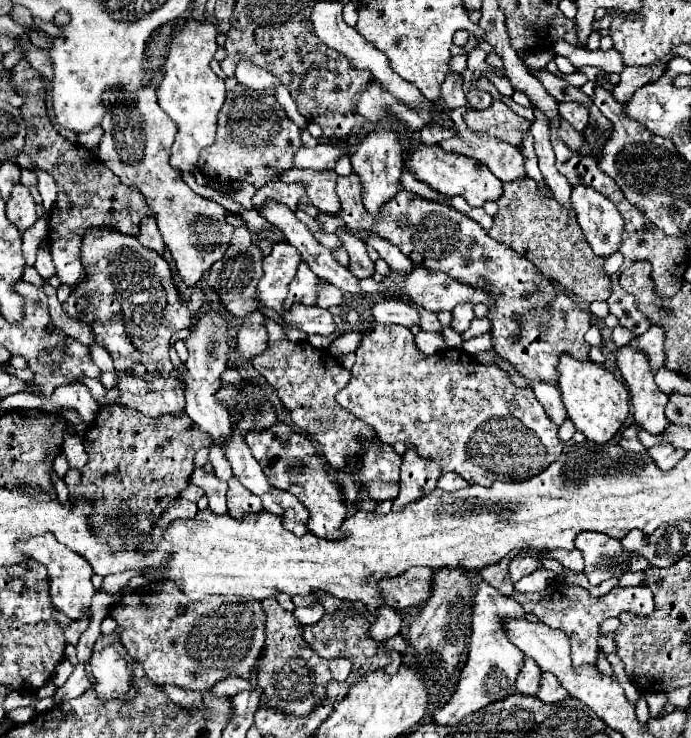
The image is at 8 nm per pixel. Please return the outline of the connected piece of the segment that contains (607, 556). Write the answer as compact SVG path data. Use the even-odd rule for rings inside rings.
M583 531L575 539L575 547L583 553L585 559L585 575L591 585L599 585L619 571L623 575L629 567L631 553L623 551L619 539L611 539L601 533Z

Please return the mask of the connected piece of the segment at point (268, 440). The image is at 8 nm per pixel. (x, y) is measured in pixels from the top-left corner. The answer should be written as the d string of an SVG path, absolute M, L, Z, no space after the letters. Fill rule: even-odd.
M275 423L267 431L251 431L245 435L247 445L253 451L253 457L263 467L269 483L277 489L293 493L309 511L309 531L323 537L323 539L343 539L345 533L341 531L341 523L347 517L347 505L343 491L331 479L327 471L327 461L323 453L315 447L315 443L303 435L293 431L285 423Z

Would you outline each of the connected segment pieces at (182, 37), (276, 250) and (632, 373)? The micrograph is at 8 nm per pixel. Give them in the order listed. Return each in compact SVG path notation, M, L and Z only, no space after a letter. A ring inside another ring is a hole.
M195 19L187 21L187 25L171 41L167 61L163 67L165 69L163 81L157 89L159 107L179 127L173 149L171 149L171 165L179 171L193 173L201 149L213 145L213 141L215 141L217 113L225 101L225 83L221 77L217 77L213 73L213 69L209 65L217 51L215 37L217 37L217 31L215 31L213 23L209 23L209 21L197 23Z
M273 243L271 255L263 259L263 279L259 283L259 301L283 315L283 301L287 297L287 285L293 281L297 265L301 263L299 251L287 243Z
M619 347L617 349L617 367L629 387L631 403L635 409L635 421L649 433L659 435L667 427L665 419L665 403L667 393L663 393L657 383L653 369L649 367L649 357L635 347Z

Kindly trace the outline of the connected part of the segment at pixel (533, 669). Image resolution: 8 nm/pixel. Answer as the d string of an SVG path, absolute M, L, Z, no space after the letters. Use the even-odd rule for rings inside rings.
M525 657L523 669L521 669L521 673L517 675L517 681L515 681L517 691L525 693L525 695L535 695L535 691L539 689L539 681L541 681L539 665L533 659Z

